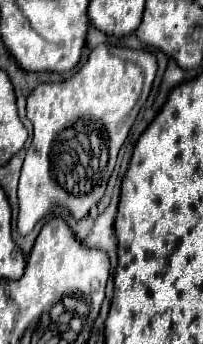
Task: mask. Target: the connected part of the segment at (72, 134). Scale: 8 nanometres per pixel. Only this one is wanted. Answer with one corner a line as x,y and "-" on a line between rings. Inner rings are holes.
101,44
89,54
87,64
71,78
57,84
41,84
27,96
27,118
35,128
35,136
27,150
19,180
17,232
21,236
27,236
35,224
55,208
65,208
75,220
81,220
93,206
97,206
115,168
119,148
151,92
155,72
155,56
151,52

